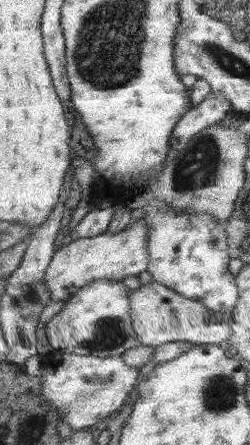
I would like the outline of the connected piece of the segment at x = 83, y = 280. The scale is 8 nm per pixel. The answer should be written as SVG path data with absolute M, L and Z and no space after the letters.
M145 218L131 223L122 233L111 234L105 232L93 238L75 239L68 245L58 249L54 259L47 269L45 284L50 288L52 300L63 300L67 302L75 291L87 287L93 280L113 280L113 282L123 281L129 276L138 276L141 272L148 271L150 268L150 224Z

